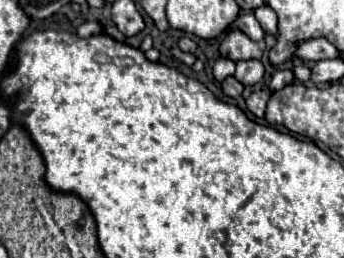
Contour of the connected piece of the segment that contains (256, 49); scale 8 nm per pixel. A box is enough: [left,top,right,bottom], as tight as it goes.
[220,31,264,61]

